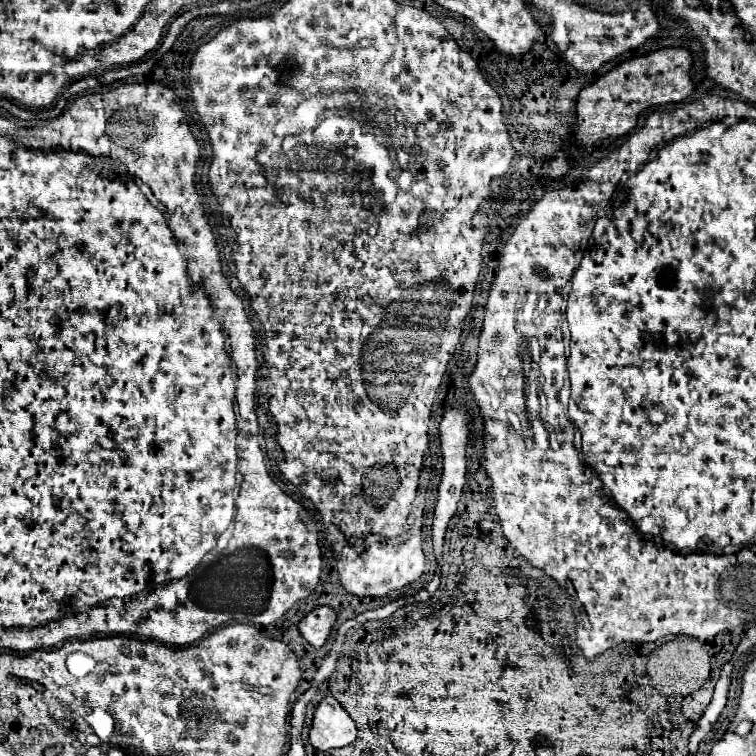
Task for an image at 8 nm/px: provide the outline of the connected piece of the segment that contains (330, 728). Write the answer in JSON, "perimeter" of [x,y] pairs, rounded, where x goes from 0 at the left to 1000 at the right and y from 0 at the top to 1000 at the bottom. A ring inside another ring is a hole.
{"perimeter":[[[433,917],[414,943],[414,959],[409,967],[409,980],[419,993],[435,993],[443,988],[456,988],[472,975],[472,962],[454,933]]]}

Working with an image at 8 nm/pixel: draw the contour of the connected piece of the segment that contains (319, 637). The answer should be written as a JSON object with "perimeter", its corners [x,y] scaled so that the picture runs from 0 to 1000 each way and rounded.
{"perimeter":[[[419,803],[396,821],[396,837],[414,853],[427,856],[438,829],[443,827],[443,808],[438,803]]]}

